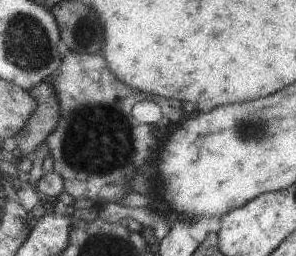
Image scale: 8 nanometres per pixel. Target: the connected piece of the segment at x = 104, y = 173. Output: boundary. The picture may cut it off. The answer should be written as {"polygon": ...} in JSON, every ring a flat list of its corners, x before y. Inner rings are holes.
{"polygon":[[69,51,65,57,61,57,58,71,50,78,57,95,60,115,56,127,45,137,46,147,53,160,52,171,64,181,80,181,80,185,86,185,87,192,84,193,84,197,91,204,97,201,118,204,120,199,130,192,132,183,128,179,132,177,132,171,136,171,150,157,150,153,158,145,162,145,160,137,168,133,170,125,176,125,178,119,182,117,180,101,170,101,162,97,156,99,154,94,148,95,146,92,130,89,129,85,116,79,116,76,107,68,102,55,77,54],[142,99,151,100,162,107,164,117,158,121,158,125,138,122,130,114,132,105]]}

